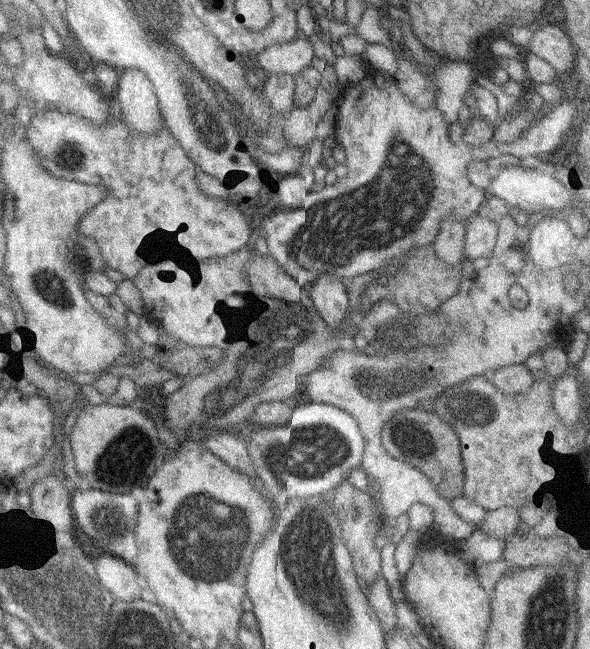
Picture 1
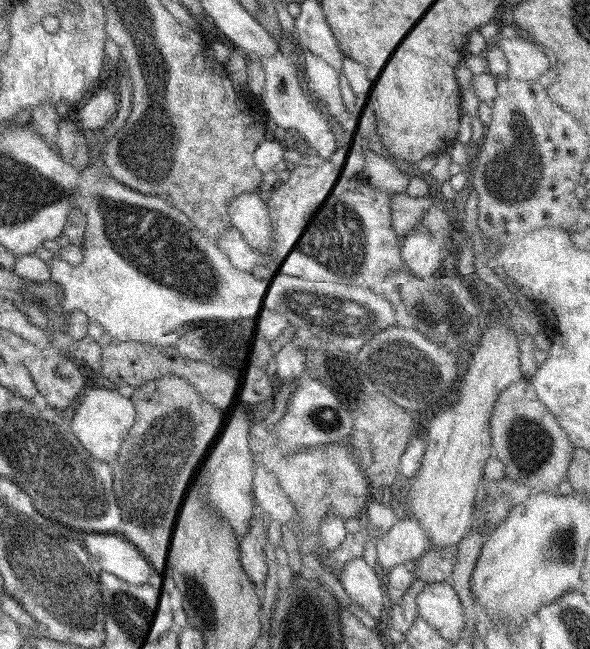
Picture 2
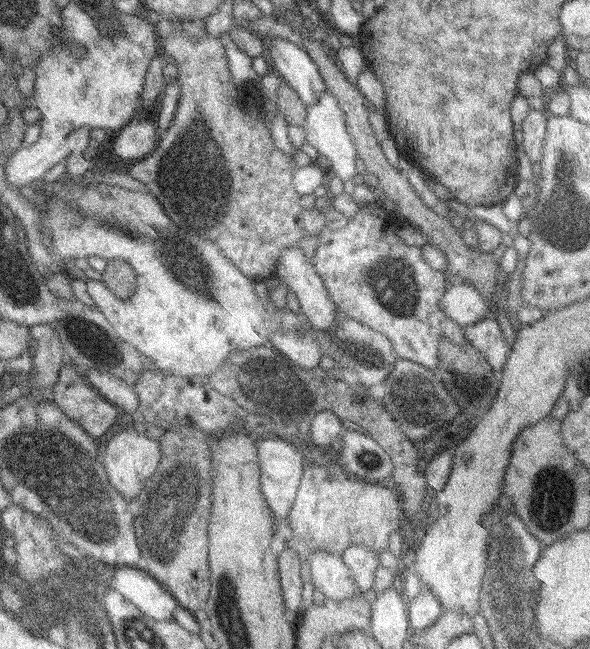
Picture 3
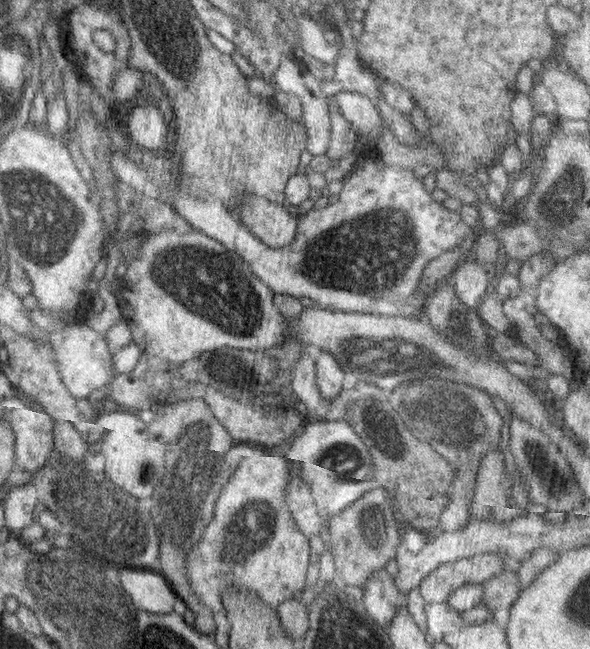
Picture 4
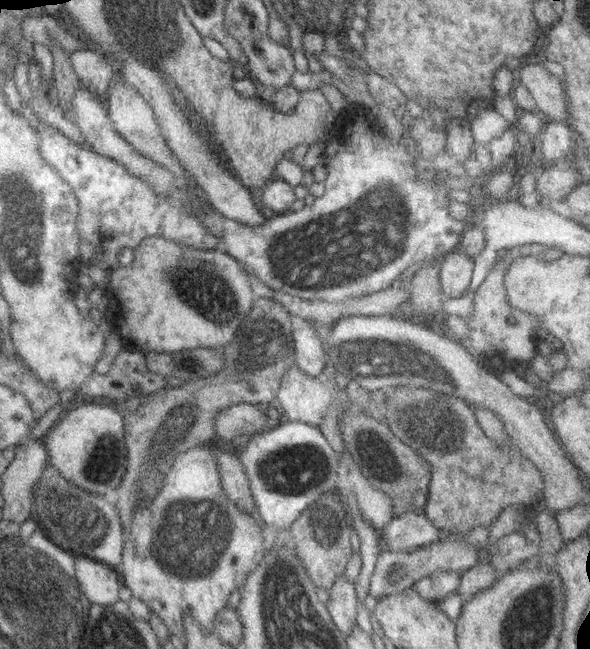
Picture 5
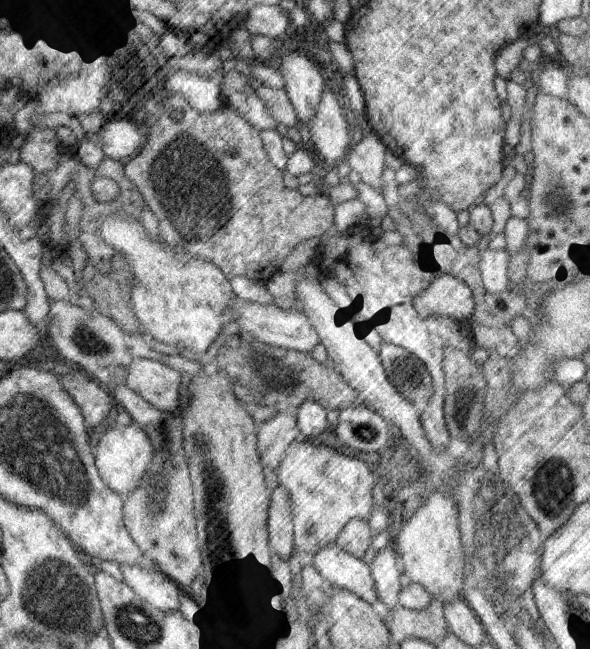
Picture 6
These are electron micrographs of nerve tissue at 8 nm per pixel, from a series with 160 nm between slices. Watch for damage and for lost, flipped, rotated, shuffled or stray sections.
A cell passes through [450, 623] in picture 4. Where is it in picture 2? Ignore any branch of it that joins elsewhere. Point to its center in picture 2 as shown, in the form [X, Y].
[439, 605]

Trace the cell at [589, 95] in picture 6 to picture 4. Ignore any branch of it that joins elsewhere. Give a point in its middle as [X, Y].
[574, 101]

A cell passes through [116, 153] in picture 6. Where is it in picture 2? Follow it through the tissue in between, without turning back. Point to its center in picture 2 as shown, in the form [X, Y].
[94, 115]

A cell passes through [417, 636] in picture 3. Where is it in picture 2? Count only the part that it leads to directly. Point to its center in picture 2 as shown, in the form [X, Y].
[436, 565]

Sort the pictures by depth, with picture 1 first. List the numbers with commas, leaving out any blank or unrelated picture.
1, 5, 4, 2, 3, 6

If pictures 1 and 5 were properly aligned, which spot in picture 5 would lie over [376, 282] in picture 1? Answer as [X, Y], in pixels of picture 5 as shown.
[356, 306]

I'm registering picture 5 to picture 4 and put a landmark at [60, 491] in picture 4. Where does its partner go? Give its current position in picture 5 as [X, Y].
[15, 481]

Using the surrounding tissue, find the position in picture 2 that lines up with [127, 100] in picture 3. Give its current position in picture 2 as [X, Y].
[80, 80]

